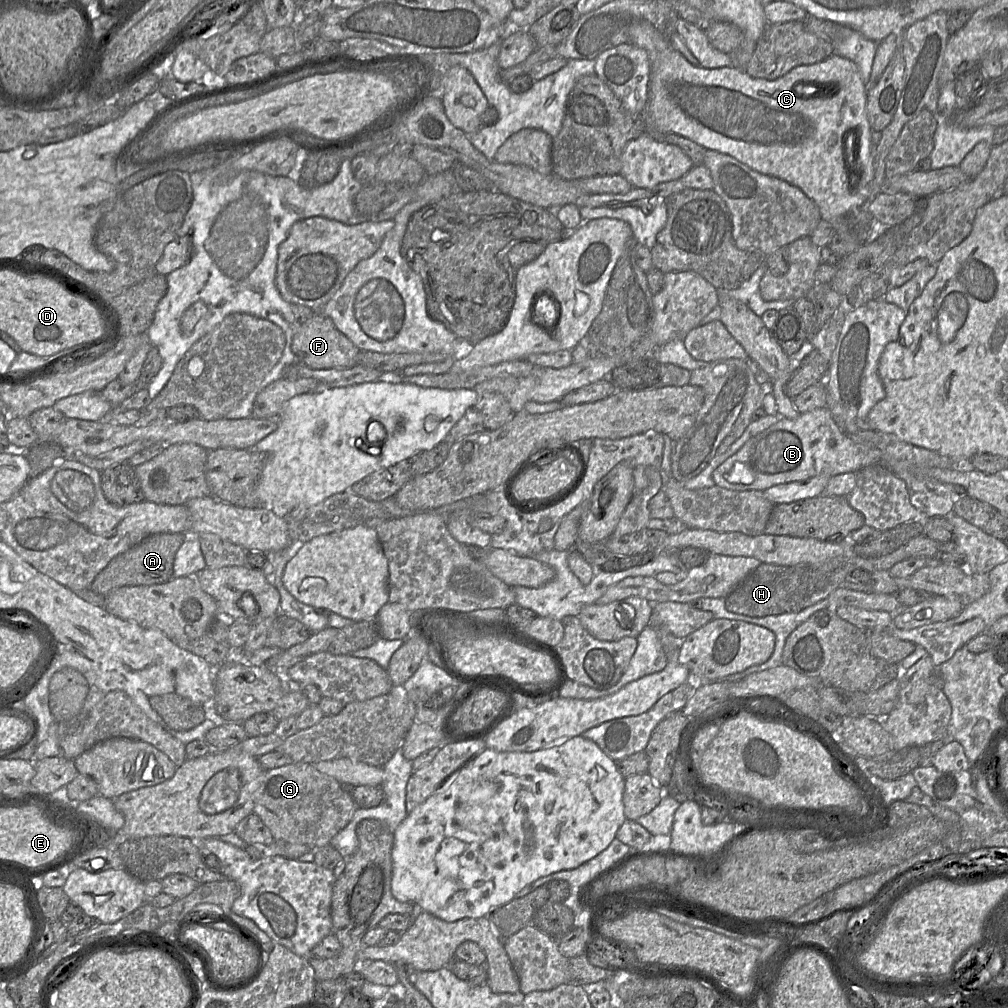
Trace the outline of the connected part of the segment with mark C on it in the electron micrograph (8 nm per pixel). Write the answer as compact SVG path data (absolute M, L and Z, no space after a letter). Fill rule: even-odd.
M636 20L631 23L629 27L629 42L644 49L649 56L648 113L651 123L657 130L688 138L705 149L715 150L732 156L755 171L782 179L798 187L817 205L822 219L828 222L841 220L841 218L851 215L853 211L857 211L865 204L869 197L871 182L875 174L871 143L872 128L867 116L866 84L861 77L858 66L853 61L837 54L832 54L825 60L815 64L797 66L775 80L766 80L752 78L744 70L733 66L715 69L693 66L680 52L671 46L669 38L664 37L652 23L646 20ZM848 161L858 164L859 170L864 170L866 184L863 188L862 184L854 184L853 179L851 179L851 173L848 170Z

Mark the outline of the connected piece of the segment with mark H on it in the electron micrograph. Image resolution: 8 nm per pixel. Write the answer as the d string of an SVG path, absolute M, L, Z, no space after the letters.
M922 534L912 538L894 552L879 558L862 558L855 554L796 566L761 563L724 598L725 606L733 613L750 617L798 612L828 598L840 586L844 577L855 569L863 569L870 573L878 570L889 571L896 563L910 557L938 559L939 547L940 543Z

